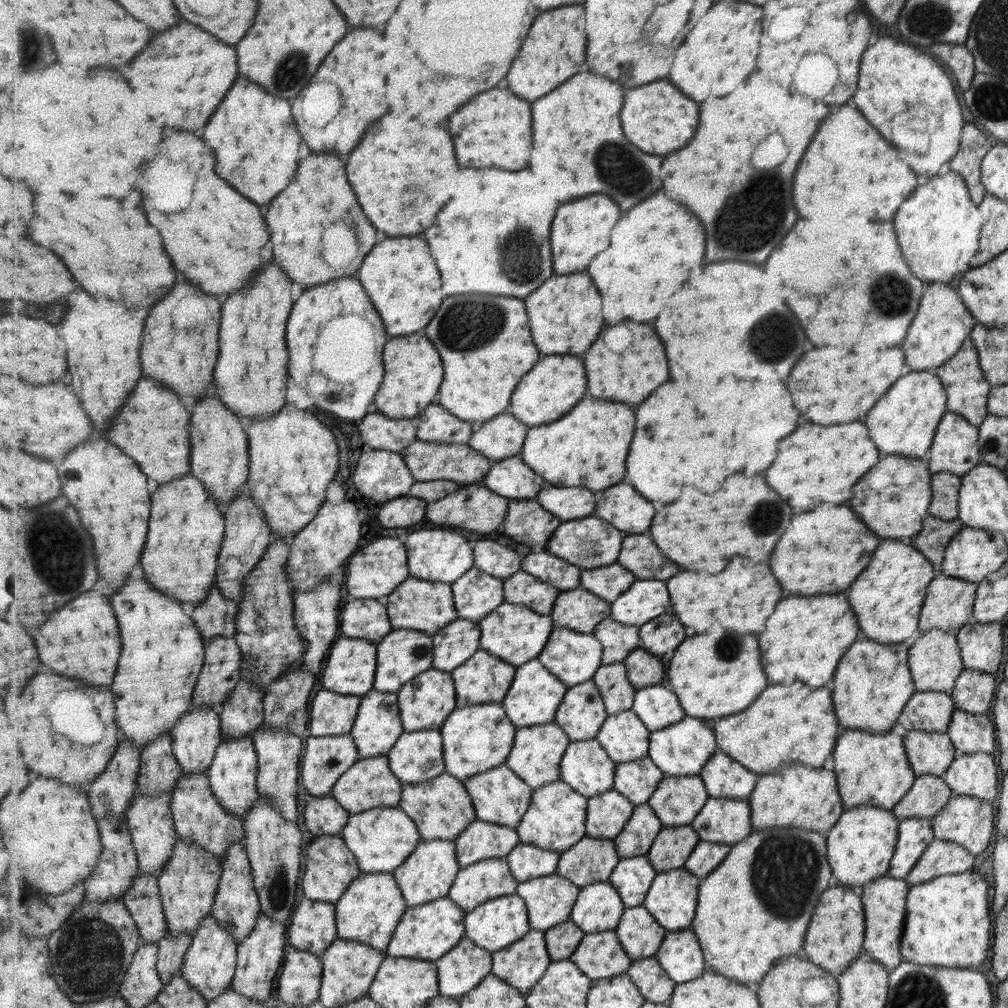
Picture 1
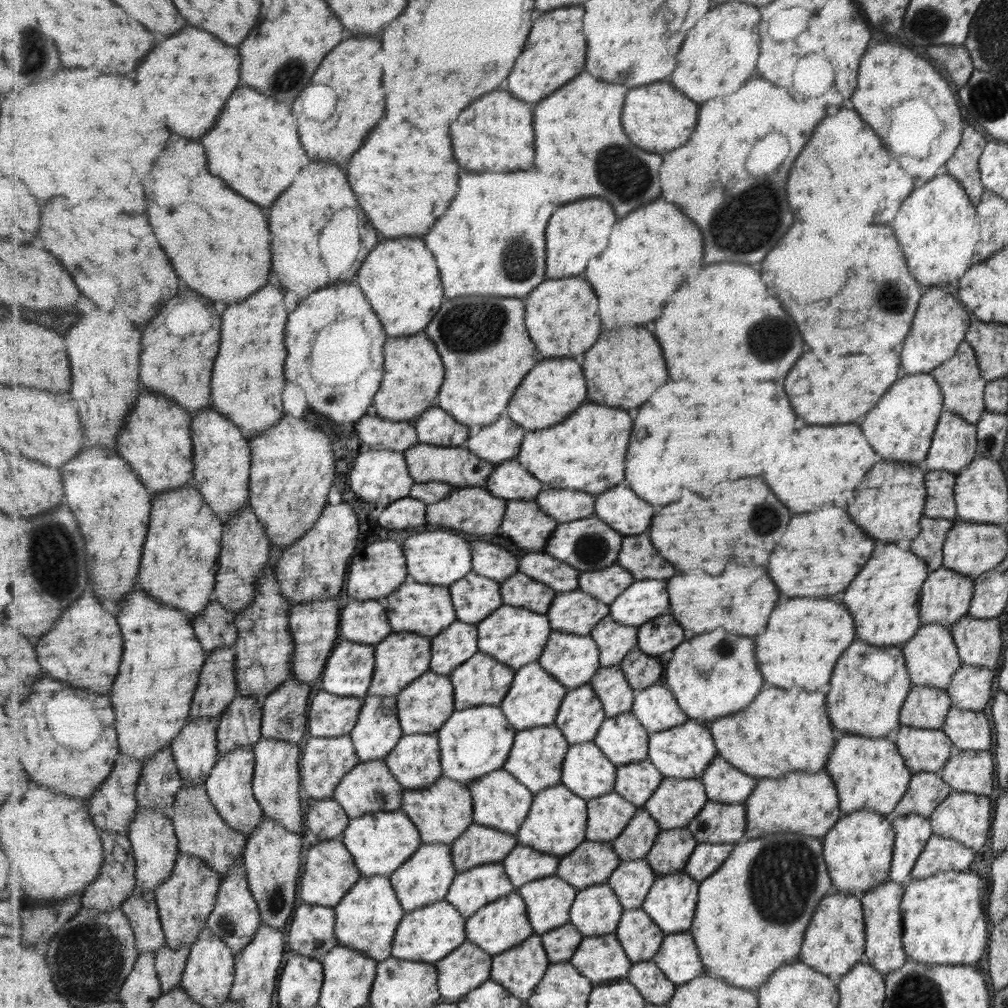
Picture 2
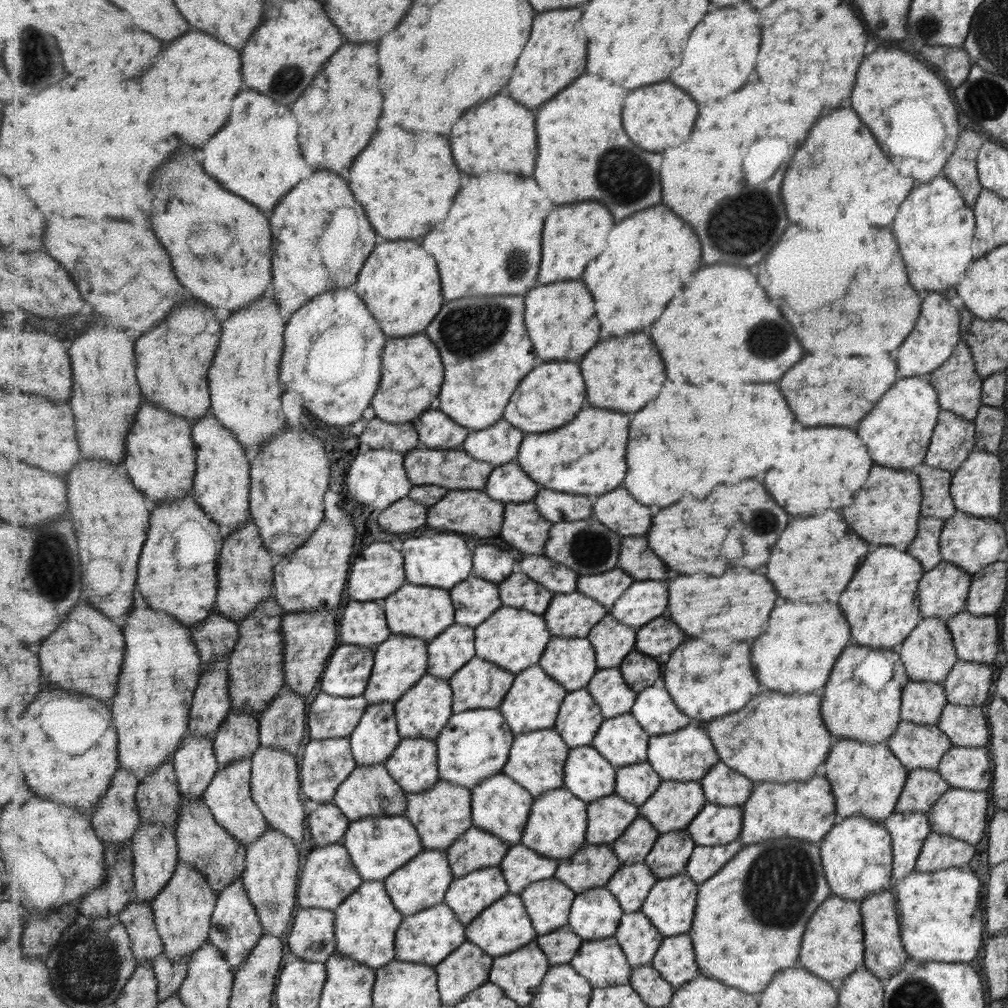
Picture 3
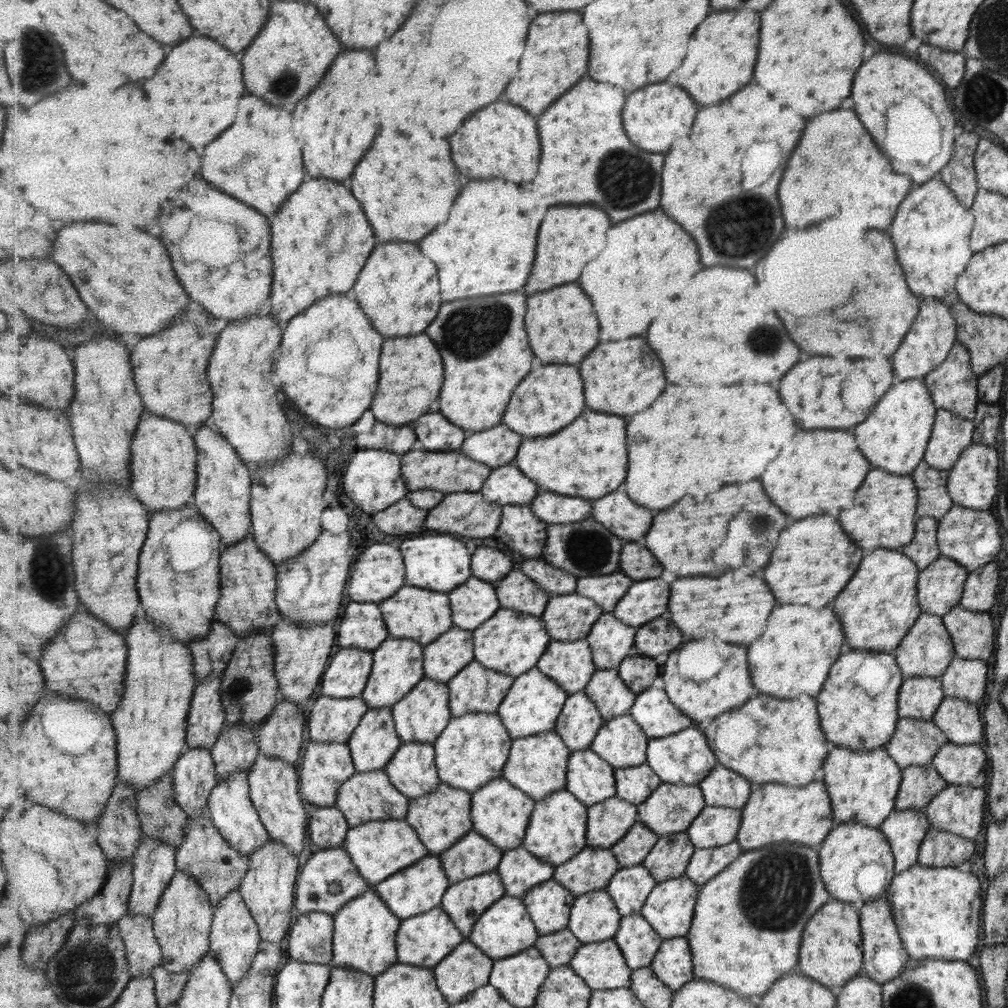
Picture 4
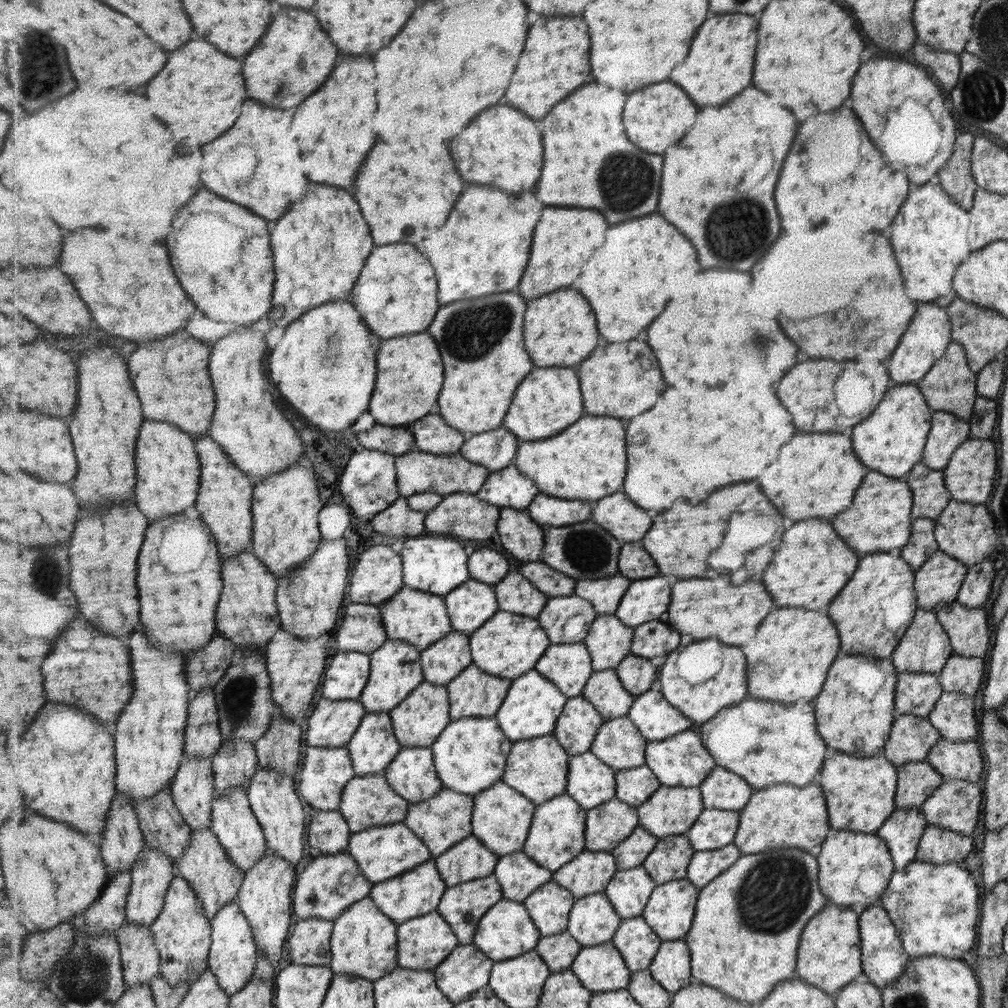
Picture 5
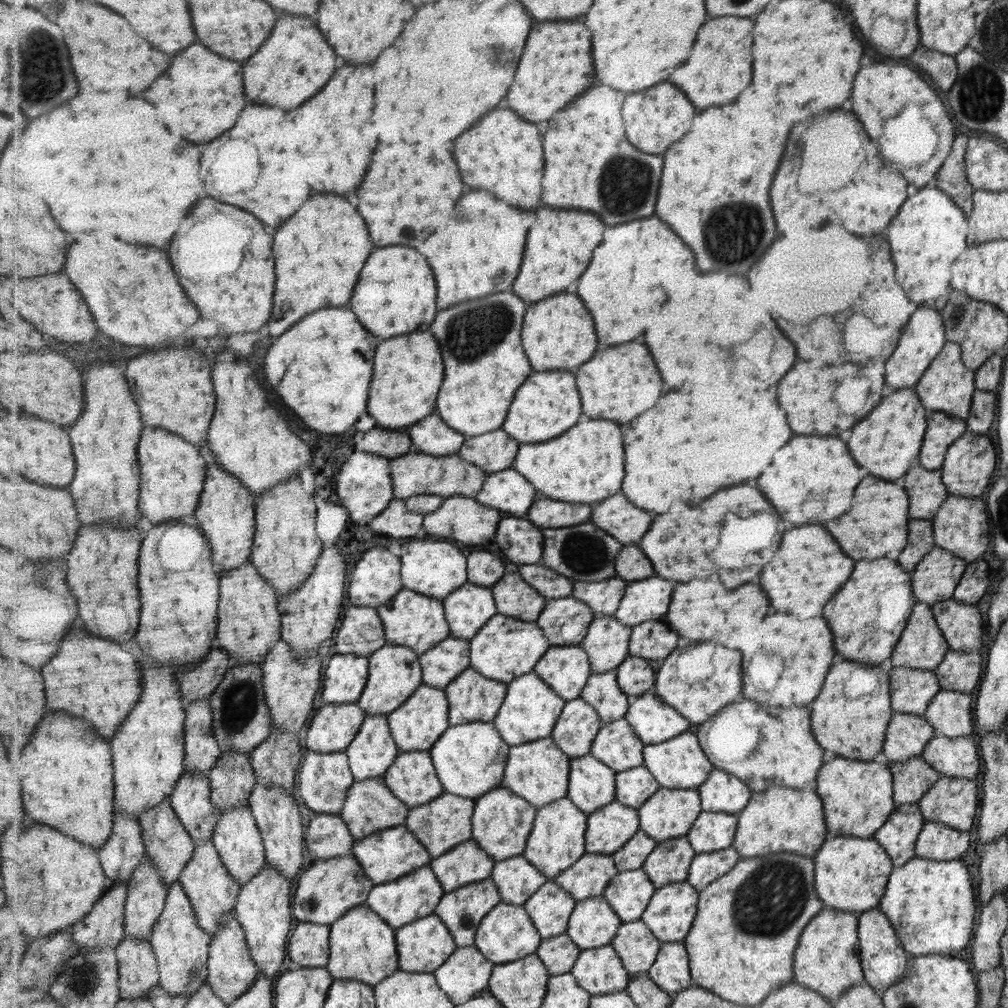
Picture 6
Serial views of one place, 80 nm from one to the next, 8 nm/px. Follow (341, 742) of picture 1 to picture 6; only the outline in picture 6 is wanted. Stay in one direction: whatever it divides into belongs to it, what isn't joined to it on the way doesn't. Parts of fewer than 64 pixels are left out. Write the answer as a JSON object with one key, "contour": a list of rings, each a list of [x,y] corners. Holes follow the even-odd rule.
{"contour":[[[307,751],[299,771],[299,792],[307,807],[316,813],[340,814],[349,789],[356,781],[347,752],[319,753]]]}

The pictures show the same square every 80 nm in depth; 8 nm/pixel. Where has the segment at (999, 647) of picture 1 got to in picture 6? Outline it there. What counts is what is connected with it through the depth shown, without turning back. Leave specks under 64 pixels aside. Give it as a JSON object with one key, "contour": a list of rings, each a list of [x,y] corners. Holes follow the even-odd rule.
{"contour":[[[951,598],[929,607],[935,625],[950,650],[959,654],[980,650],[983,624],[977,605],[966,605]]]}

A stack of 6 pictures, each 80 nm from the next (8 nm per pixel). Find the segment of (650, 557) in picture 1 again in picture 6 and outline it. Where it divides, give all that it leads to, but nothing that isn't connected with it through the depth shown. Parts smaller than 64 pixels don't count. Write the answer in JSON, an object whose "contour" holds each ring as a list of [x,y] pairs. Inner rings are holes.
{"contour":[[[625,546],[616,560],[616,576],[629,582],[655,576],[651,560],[639,546]]]}

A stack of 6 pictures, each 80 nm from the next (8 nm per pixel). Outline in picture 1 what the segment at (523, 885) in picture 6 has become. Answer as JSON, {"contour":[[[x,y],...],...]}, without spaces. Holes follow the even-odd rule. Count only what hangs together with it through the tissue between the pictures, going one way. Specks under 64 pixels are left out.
{"contour":[[[519,843],[506,859],[513,876],[521,883],[555,873],[560,863],[560,853],[532,844]]]}

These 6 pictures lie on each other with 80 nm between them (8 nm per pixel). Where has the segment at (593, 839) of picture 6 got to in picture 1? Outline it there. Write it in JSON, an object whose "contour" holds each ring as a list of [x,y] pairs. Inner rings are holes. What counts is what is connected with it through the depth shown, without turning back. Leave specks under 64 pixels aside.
{"contour":[[[615,789],[589,798],[587,835],[591,838],[616,839],[635,810],[636,805]]]}

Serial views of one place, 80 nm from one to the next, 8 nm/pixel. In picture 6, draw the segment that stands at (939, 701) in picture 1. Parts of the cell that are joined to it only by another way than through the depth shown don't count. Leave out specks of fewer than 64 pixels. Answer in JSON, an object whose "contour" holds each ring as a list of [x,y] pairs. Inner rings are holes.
{"contour":[[[896,666],[888,671],[891,710],[921,716],[940,689],[934,672]]]}

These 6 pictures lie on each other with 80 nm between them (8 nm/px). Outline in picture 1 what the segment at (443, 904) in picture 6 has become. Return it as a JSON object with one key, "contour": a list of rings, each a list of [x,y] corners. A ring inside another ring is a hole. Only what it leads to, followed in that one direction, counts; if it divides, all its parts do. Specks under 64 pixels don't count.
{"contour":[[[489,858],[461,869],[448,898],[469,913],[488,900],[516,894],[519,886],[506,858]]]}

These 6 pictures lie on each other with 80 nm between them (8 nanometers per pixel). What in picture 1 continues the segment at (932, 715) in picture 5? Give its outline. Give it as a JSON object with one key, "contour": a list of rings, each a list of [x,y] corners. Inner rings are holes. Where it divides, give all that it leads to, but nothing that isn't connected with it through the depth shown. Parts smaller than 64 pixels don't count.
{"contour":[[[953,709],[945,733],[958,755],[981,752],[991,756],[994,751],[994,726],[985,715]]]}

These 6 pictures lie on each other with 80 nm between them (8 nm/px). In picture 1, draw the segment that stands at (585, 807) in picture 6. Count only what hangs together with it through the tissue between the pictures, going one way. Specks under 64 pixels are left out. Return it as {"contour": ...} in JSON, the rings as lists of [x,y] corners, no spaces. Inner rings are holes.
{"contour":[[[597,739],[572,742],[561,762],[561,780],[591,798],[614,789],[616,766]]]}

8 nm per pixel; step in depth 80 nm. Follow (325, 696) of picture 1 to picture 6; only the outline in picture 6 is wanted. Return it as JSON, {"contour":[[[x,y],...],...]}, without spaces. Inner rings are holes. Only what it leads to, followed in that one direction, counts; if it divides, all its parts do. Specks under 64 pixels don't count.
{"contour":[[[323,703],[310,721],[306,734],[307,751],[346,752],[367,717],[358,703]]]}

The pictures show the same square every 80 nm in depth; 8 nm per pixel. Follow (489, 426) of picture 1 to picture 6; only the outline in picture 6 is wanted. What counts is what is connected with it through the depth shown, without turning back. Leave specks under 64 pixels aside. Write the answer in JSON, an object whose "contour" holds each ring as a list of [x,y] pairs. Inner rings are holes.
{"contour":[[[501,428],[481,436],[467,438],[457,454],[463,460],[483,468],[488,474],[493,474],[513,467],[520,445],[520,441]]]}

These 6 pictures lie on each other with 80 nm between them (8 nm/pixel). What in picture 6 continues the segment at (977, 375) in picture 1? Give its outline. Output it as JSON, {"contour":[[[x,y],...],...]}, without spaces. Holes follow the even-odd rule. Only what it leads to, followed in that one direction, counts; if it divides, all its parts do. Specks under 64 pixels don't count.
{"contour":[[[945,341],[935,358],[928,362],[919,380],[911,387],[918,396],[923,409],[928,412],[946,412],[965,420],[969,414],[972,394],[974,391],[974,371],[969,370],[960,359],[960,346]]]}

